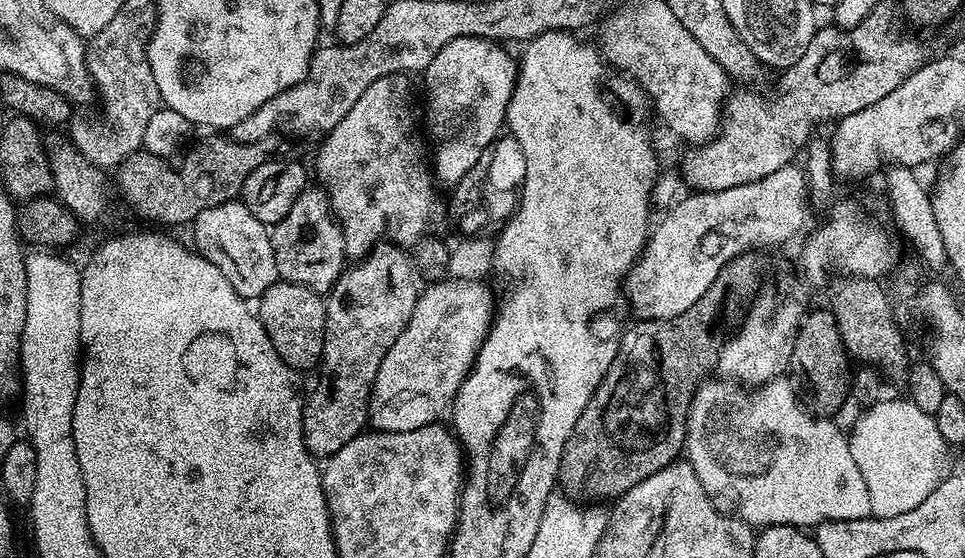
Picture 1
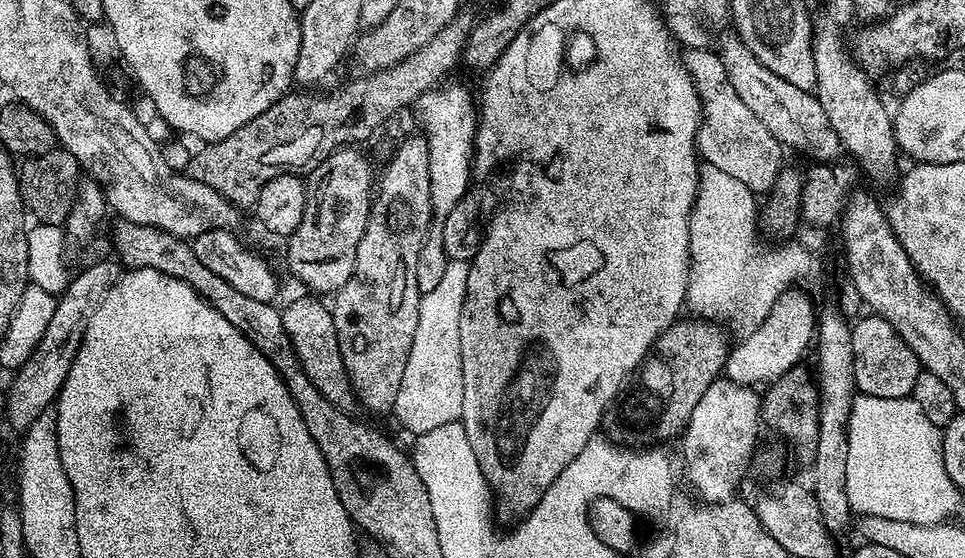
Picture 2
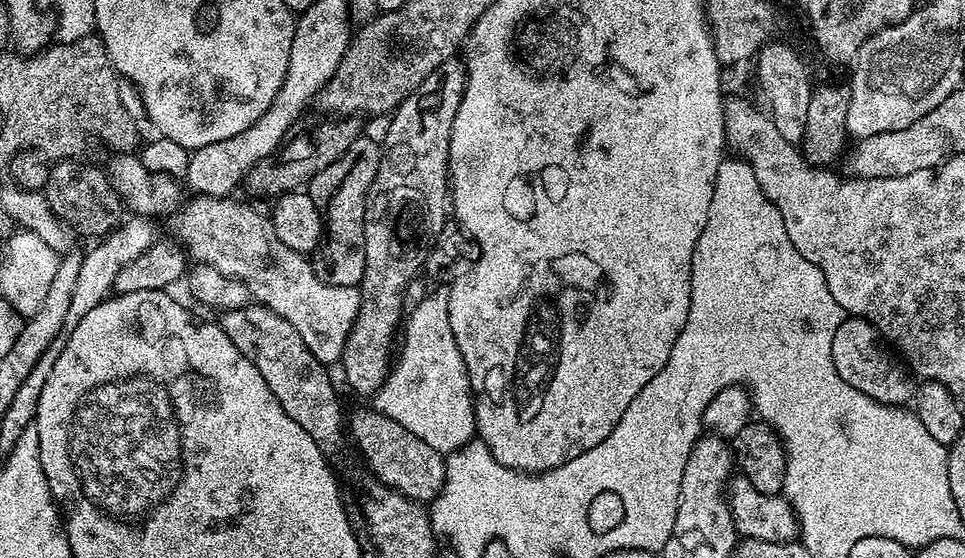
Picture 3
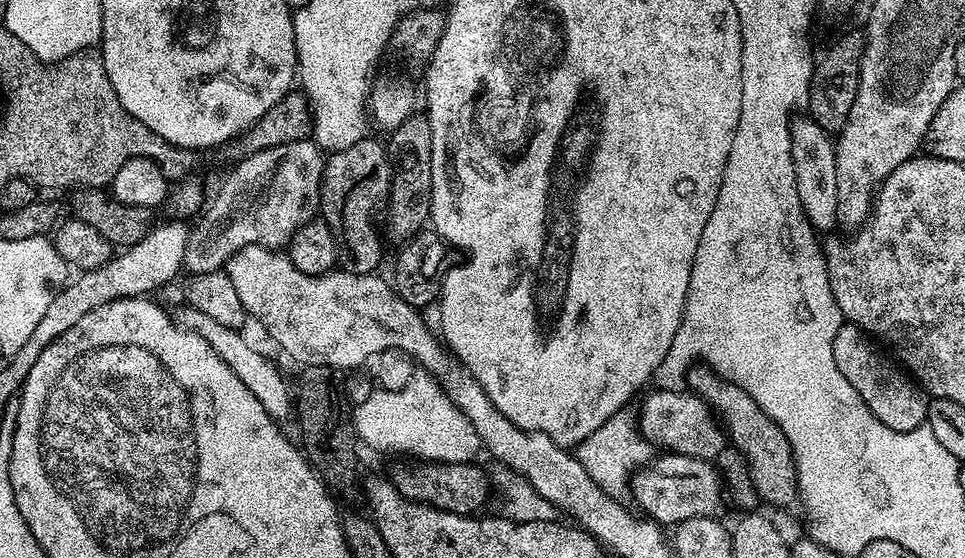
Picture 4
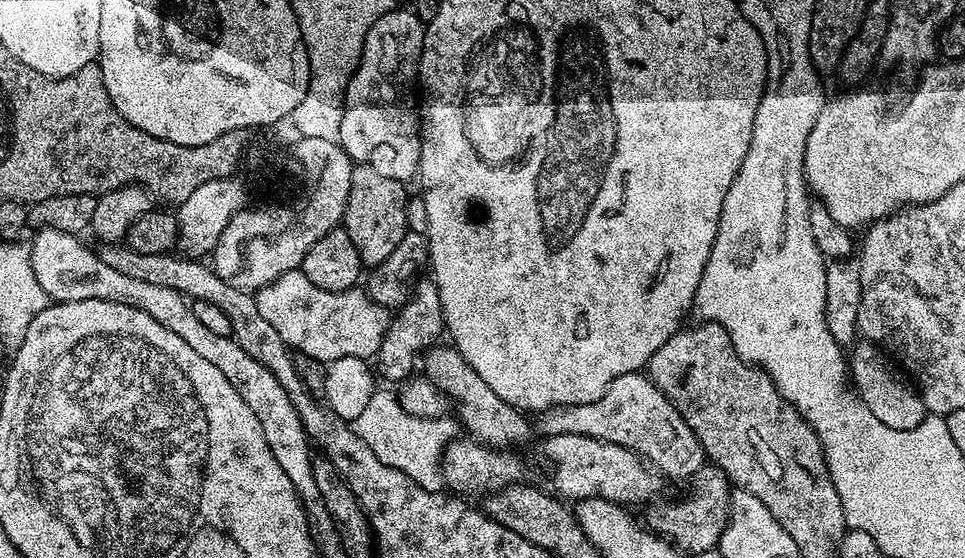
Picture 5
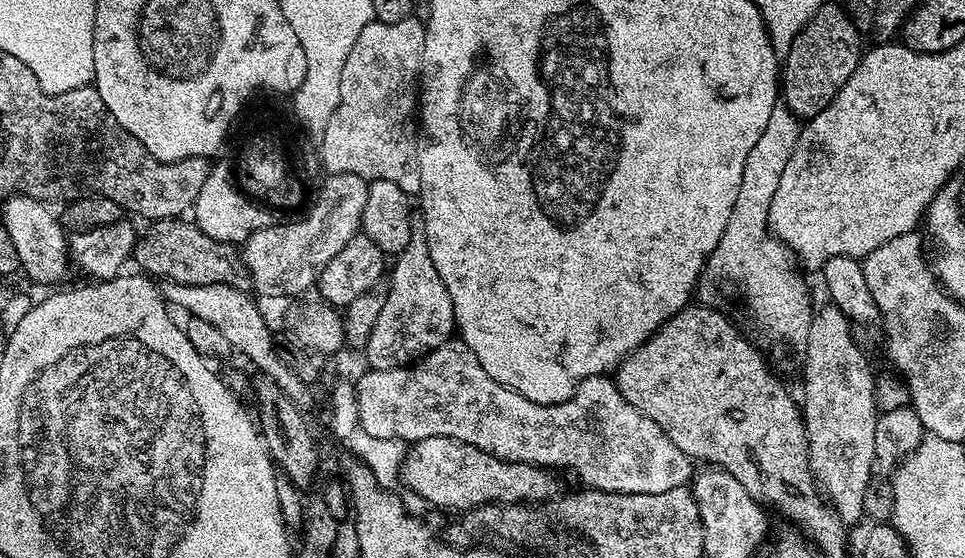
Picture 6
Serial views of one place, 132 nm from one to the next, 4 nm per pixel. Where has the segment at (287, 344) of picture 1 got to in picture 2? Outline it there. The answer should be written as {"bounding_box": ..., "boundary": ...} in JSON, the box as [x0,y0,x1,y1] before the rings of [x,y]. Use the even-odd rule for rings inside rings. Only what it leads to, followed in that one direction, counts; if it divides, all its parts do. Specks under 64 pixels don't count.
{"bounding_box":[280,296,358,414],"boundary":[[[300,296],[297,300],[290,301],[288,305],[283,305],[280,314],[282,326],[286,326],[286,334],[294,346],[294,354],[300,364],[300,369],[304,371],[306,378],[310,378],[318,394],[326,397],[338,410],[349,414],[355,413],[358,401],[352,392],[352,383],[349,382],[348,371],[342,362],[342,352],[334,330],[331,307],[320,301],[323,299],[308,296]]]}

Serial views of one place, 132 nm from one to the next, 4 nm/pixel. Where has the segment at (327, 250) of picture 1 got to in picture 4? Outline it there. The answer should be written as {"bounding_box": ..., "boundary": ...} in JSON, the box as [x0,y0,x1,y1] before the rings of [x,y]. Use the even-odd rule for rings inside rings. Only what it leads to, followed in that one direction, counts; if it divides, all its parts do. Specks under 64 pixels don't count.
{"bounding_box":[340,138,392,274],"boundary":[[[365,138],[354,142],[352,154],[362,154],[362,156],[372,156],[372,160],[378,160],[378,170],[374,166],[374,172],[371,172],[368,178],[362,179],[354,186],[348,198],[346,198],[345,208],[342,210],[342,226],[340,229],[342,235],[342,244],[348,247],[348,256],[352,259],[350,264],[351,271],[358,274],[373,274],[377,271],[376,268],[380,264],[380,259],[384,259],[386,256],[386,248],[376,248],[378,241],[382,239],[382,232],[376,229],[378,224],[378,217],[375,214],[370,214],[372,208],[376,204],[387,205],[388,196],[382,196],[382,192],[387,192],[384,189],[386,184],[392,184],[392,182],[386,182],[386,176],[392,176],[392,165],[390,163],[389,153],[379,144],[378,141],[372,140],[373,138]]]}

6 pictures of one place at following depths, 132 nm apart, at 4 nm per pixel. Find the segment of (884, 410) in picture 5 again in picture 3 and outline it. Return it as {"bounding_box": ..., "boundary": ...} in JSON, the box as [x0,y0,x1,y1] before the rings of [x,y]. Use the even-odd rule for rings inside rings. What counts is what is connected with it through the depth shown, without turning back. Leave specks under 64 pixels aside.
{"bounding_box":[831,317,915,407],"boundary":[[[845,317],[834,332],[831,357],[839,377],[854,389],[884,405],[901,407],[907,405],[915,395],[915,383],[909,369],[891,352],[876,328],[864,319]]]}

